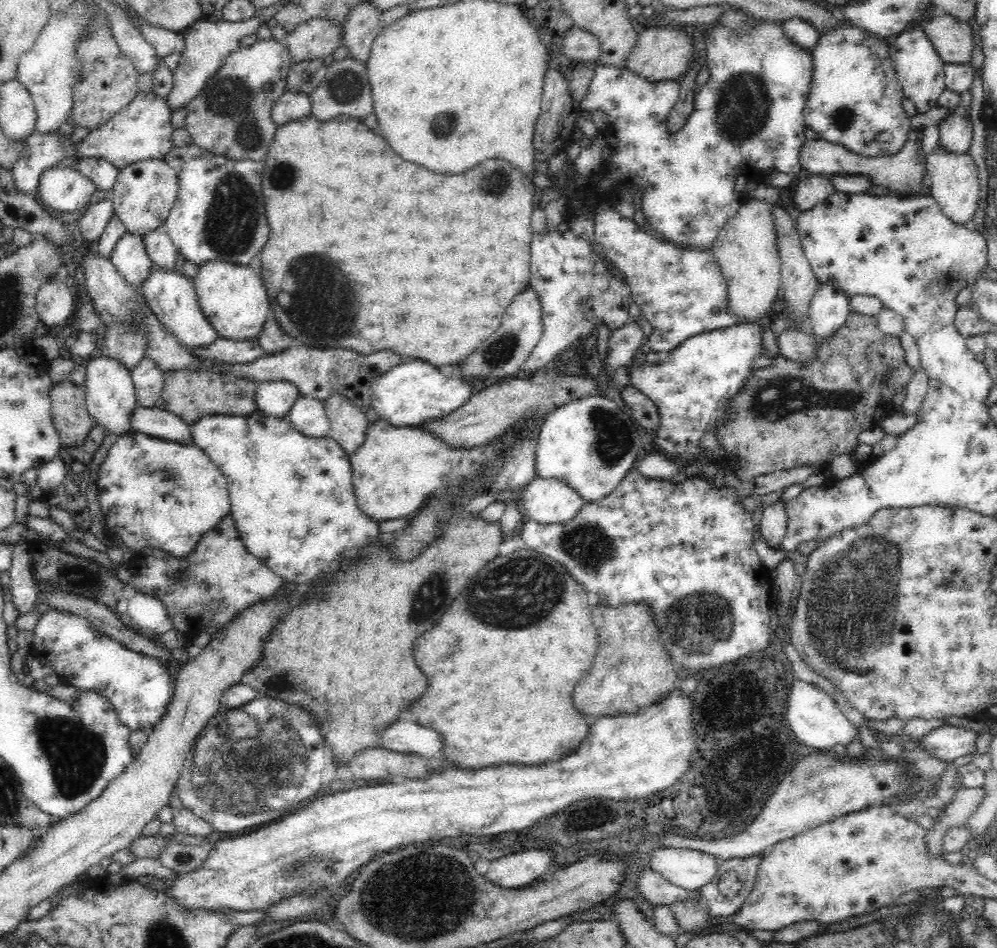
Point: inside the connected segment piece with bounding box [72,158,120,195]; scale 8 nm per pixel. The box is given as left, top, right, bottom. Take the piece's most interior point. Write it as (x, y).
(103, 174)

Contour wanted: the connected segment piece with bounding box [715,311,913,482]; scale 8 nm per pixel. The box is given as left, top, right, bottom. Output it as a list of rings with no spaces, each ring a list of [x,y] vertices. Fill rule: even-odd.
[[[851,311],[847,316],[845,325],[842,326],[833,337],[820,340],[815,359],[805,367],[801,367],[798,363],[788,360],[788,358],[784,358],[780,354],[779,357],[774,358],[771,367],[754,369],[754,374],[750,376],[748,384],[744,385],[741,393],[738,394],[737,397],[734,397],[729,404],[729,408],[735,412],[735,417],[730,423],[720,425],[715,434],[719,440],[720,446],[724,448],[725,457],[723,461],[726,465],[726,469],[733,472],[733,474],[735,474],[741,481],[749,482],[753,478],[776,471],[796,468],[796,466],[802,466],[802,464],[827,466],[834,456],[838,456],[838,454],[852,454],[857,447],[856,436],[858,436],[860,432],[864,432],[864,430],[875,428],[886,415],[894,411],[892,396],[898,392],[898,388],[902,388],[902,386],[906,385],[909,382],[909,379],[913,376],[913,371],[906,365],[904,358],[905,353],[900,344],[900,339],[898,337],[883,335],[880,332],[880,329],[878,329],[877,317],[866,316]],[[890,366],[896,366],[896,368],[894,368],[894,374],[892,374],[890,384],[884,385],[882,384],[883,376],[889,372],[888,370],[890,370]]]

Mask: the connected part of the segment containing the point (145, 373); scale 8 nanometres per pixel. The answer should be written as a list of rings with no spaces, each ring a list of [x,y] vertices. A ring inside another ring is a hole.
[[[144,357],[138,366],[130,371],[130,375],[137,404],[144,408],[154,407],[164,387],[164,374],[160,371],[160,367]]]

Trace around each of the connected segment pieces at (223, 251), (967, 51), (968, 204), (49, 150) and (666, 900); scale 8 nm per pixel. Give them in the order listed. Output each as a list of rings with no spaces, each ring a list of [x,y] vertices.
[[[190,143],[182,148],[174,147],[165,162],[174,170],[179,184],[178,196],[165,220],[164,231],[168,234],[177,255],[200,268],[204,263],[218,261],[246,266],[258,256],[269,236],[262,194],[262,164],[252,160],[230,160]]]
[[[939,11],[920,28],[946,64],[964,64],[972,58],[972,30],[968,22]]]
[[[940,147],[925,155],[927,186],[930,196],[938,203],[942,214],[954,224],[968,224],[976,214],[980,201],[980,186],[978,185],[978,172],[969,152],[962,154],[948,153]]]
[[[35,132],[25,141],[22,156],[11,169],[18,193],[34,194],[40,176],[50,168],[60,166],[64,160],[74,158],[76,144],[68,144],[65,138],[53,134]]]
[[[639,869],[641,876],[636,880],[639,891],[655,906],[667,906],[684,901],[702,901],[699,891],[690,891],[668,882],[659,872]]]

